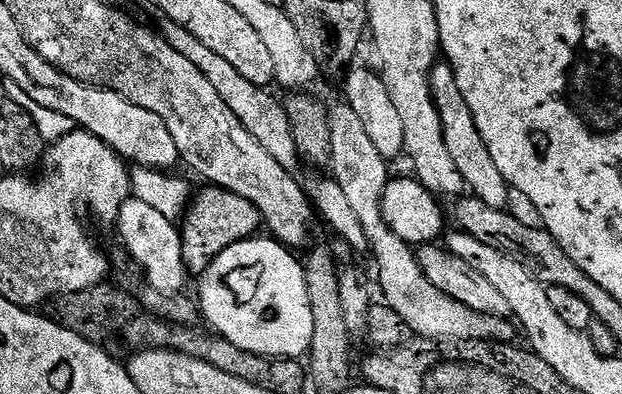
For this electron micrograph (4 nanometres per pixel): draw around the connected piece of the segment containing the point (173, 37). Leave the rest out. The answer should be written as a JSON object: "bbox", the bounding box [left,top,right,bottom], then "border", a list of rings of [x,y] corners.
{"bbox":[159,16,303,173],"border":[[[161,16],[159,22],[159,34],[170,46],[179,50],[179,54],[183,54],[187,62],[192,62],[199,74],[207,78],[207,82],[211,82],[211,87],[218,92],[219,98],[223,98],[223,102],[231,109],[231,114],[235,114],[235,118],[243,122],[247,134],[251,134],[251,138],[255,138],[255,142],[259,142],[259,146],[263,146],[263,150],[267,150],[267,154],[271,154],[271,158],[275,158],[275,162],[279,162],[283,170],[300,173],[303,161],[297,154],[295,134],[291,134],[291,122],[287,118],[284,103],[280,99],[276,100],[269,88],[260,88],[255,82],[247,82],[247,78],[243,78],[243,74],[239,74],[239,70],[235,70],[235,66],[231,66],[227,58],[215,54],[215,50],[210,50],[203,42],[199,42],[199,38],[191,34],[191,30],[183,30],[179,22],[167,16]]]}

